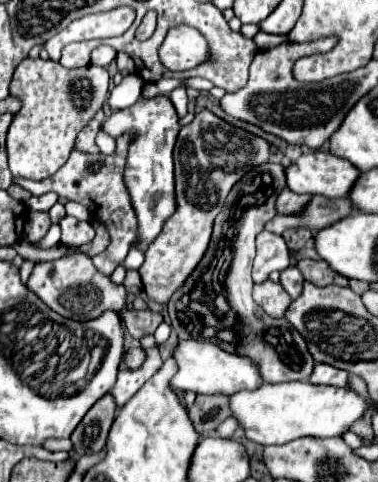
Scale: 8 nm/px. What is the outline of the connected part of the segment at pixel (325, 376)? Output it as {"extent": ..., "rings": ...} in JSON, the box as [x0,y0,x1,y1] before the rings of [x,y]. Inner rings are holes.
{"extent":[308,364,348,386],"rings":[[[316,364],[308,382],[312,384],[328,384],[328,386],[346,386],[348,384],[348,372],[334,368],[334,366],[324,366],[324,364]]]}

